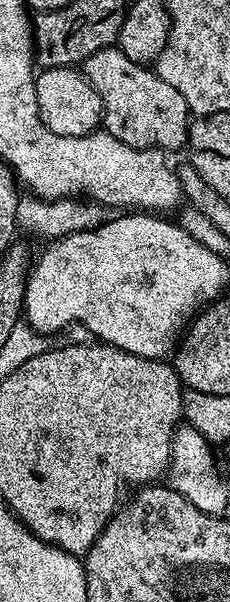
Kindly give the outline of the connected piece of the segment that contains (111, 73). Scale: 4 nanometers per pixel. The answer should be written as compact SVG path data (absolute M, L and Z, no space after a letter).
M111 46L96 50L96 54L92 54L82 61L80 71L85 76L86 81L96 90L96 94L100 94L100 102L102 103L101 127L108 134L112 134L112 138L120 138L120 142L133 148L147 150L178 148L181 144L183 147L187 143L192 123L192 113L189 106L180 95L180 90L168 86L168 82L164 82L164 78L160 78L157 72L151 70L147 65L132 62L132 58L123 54L121 48Z

